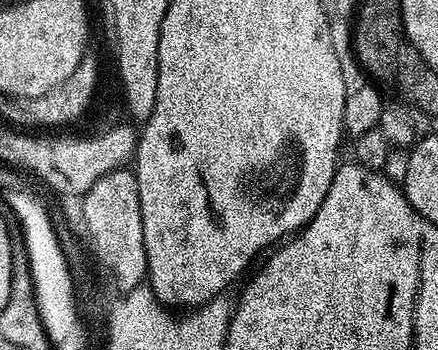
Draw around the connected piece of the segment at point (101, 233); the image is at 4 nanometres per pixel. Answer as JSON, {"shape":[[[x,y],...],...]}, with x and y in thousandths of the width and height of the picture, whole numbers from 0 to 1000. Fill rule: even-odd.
{"shape":[[[292,480],[256,486],[189,557],[187,577],[192,646],[201,654],[203,686],[210,689],[205,714],[217,746],[221,737],[256,780],[274,834],[290,834],[322,814],[338,789],[338,746],[324,674],[324,606],[308,494]]]}

